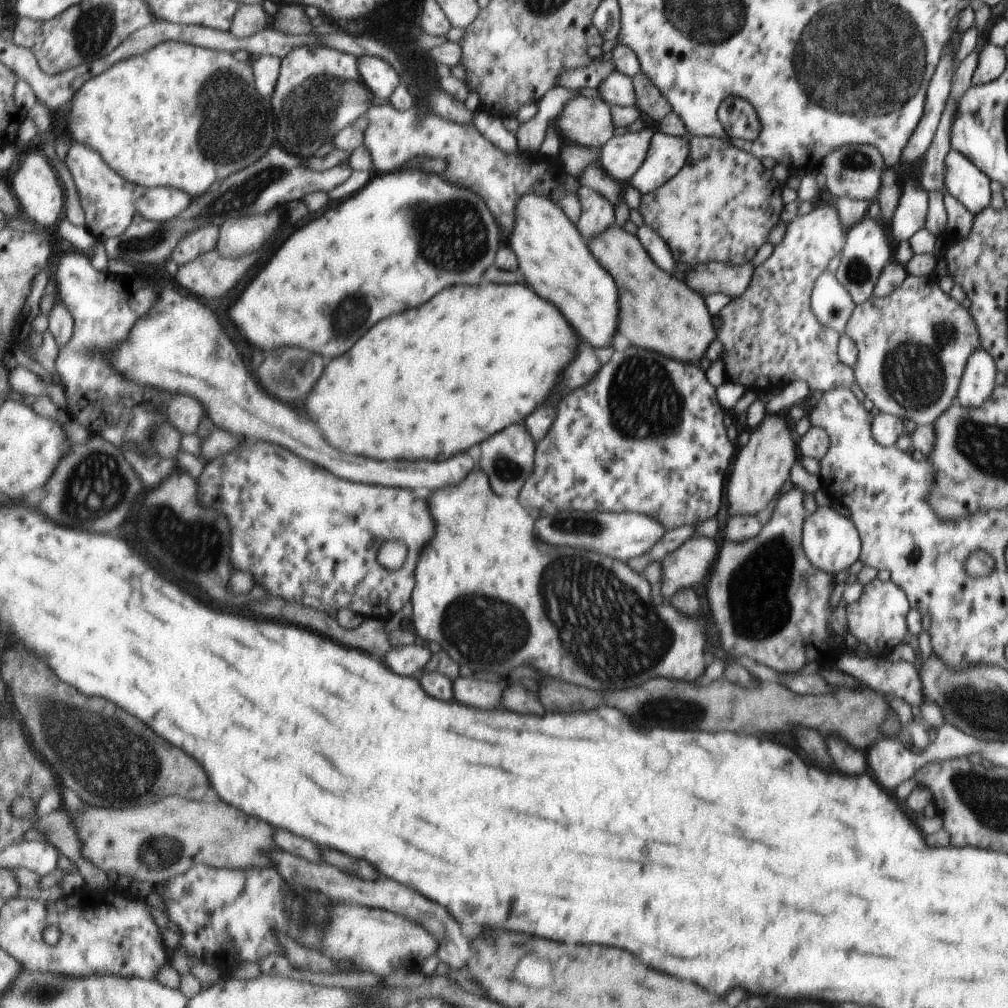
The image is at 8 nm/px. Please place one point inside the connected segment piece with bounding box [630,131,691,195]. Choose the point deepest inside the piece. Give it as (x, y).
(668, 154)

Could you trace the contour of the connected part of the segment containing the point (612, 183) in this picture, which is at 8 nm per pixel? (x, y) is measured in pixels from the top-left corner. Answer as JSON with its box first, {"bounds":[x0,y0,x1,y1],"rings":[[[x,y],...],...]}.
{"bounds":[577,163,626,206],"rings":[[[598,163],[588,164],[582,170],[582,174],[577,177],[577,180],[582,186],[595,190],[598,194],[602,194],[604,198],[608,198],[608,202],[614,204],[614,206],[620,200],[620,196],[625,194],[626,185],[614,180]]]}

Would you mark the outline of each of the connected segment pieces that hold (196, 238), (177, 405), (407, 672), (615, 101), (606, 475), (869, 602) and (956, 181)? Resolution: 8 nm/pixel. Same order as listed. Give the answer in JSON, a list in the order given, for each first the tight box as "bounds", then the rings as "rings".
[{"bounds":[172,226,221,266],"rings":[[[204,226],[188,234],[188,238],[183,238],[178,250],[174,252],[172,259],[180,266],[184,266],[199,259],[208,252],[218,249],[221,237],[221,227]]]},{"bounds":[162,396,208,436],"rings":[[[178,396],[172,402],[168,402],[162,410],[164,416],[176,427],[184,436],[197,433],[204,416],[208,414],[206,406],[194,398],[194,396]]]},{"bounds":[386,641,433,676],"rings":[[[417,641],[411,645],[395,646],[388,652],[386,664],[392,670],[398,670],[398,674],[402,674],[402,676],[414,676],[414,674],[422,672],[432,656],[433,653],[429,648]]]},{"bounds":[596,72,636,107],"rings":[[[621,72],[611,73],[596,89],[600,93],[600,98],[611,106],[636,107],[632,79]]]},{"bounds":[520,348,734,530],"rings":[[[626,348],[626,350],[616,350],[612,358],[601,366],[600,372],[588,385],[582,386],[582,390],[574,390],[574,394],[568,394],[562,398],[558,406],[558,414],[553,428],[536,444],[534,457],[534,472],[524,483],[524,488],[520,492],[522,506],[530,510],[532,518],[550,517],[560,512],[640,512],[652,518],[658,518],[658,522],[667,530],[677,529],[686,524],[695,524],[714,518],[722,506],[722,494],[724,494],[724,480],[726,480],[726,470],[730,468],[732,456],[734,456],[734,446],[726,438],[726,428],[724,428],[724,410],[716,400],[716,388],[706,380],[704,372],[694,366],[694,364],[674,364],[676,360],[668,360],[662,354],[642,350],[642,348]]]},{"bounds":[847,578,910,657],"rings":[[[876,578],[863,586],[863,591],[858,600],[847,604],[849,632],[852,633],[856,640],[862,645],[866,645],[872,650],[873,656],[881,657],[890,650],[894,650],[898,644],[902,644],[906,632],[906,614],[910,610],[908,604],[908,595],[903,587],[897,583],[888,581],[884,582]]]},{"bounds":[944,149,992,215],"rings":[[[950,149],[944,172],[945,188],[973,215],[991,203],[992,179],[961,151]]]}]

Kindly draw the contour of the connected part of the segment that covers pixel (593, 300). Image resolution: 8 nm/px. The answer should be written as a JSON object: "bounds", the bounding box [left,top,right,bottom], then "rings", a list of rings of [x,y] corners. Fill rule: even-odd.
{"bounds":[506,194,620,348],"rings":[[[525,194],[517,206],[517,214],[518,226],[507,237],[506,244],[512,246],[526,284],[542,298],[556,303],[583,341],[594,348],[610,348],[620,312],[614,278],[596,262],[574,222],[548,196]]]}

